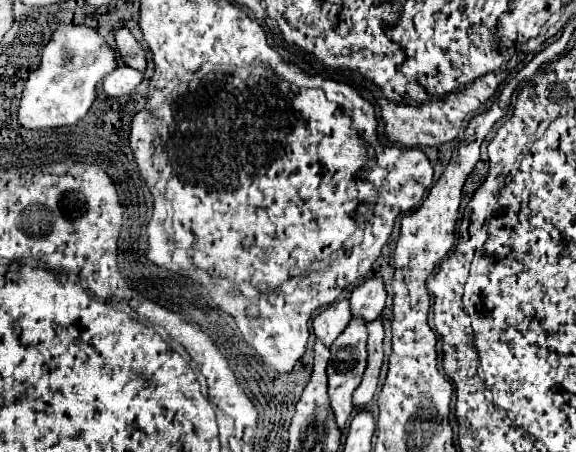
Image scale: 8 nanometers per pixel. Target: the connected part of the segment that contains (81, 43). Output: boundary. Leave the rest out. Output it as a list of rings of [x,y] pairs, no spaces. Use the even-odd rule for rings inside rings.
[[[60,22],[42,52],[40,66],[30,72],[24,84],[24,96],[18,120],[24,128],[56,128],[76,124],[96,98],[96,84],[118,66],[116,52],[98,30],[84,24]]]

